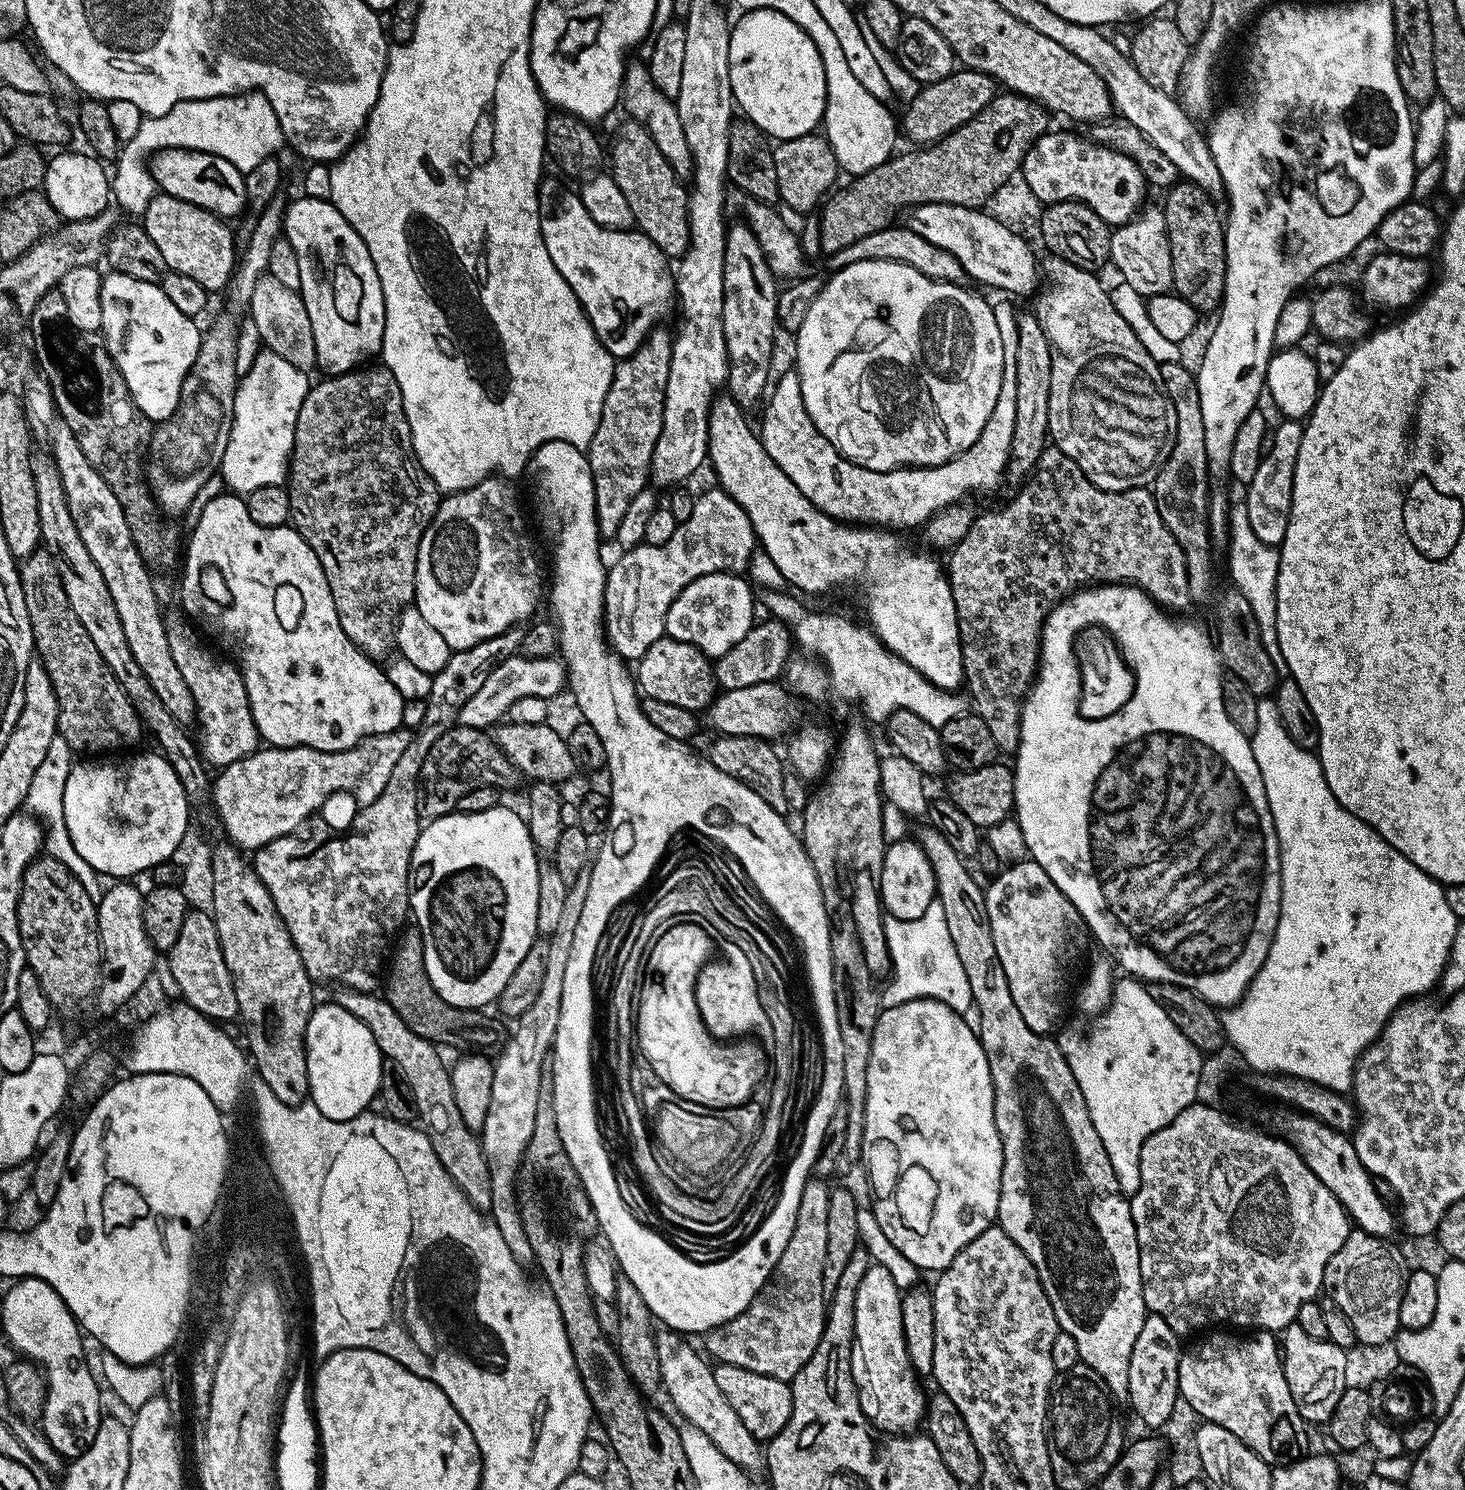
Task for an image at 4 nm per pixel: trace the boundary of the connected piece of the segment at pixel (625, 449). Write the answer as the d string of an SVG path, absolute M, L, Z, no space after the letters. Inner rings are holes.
M663 326L653 328L639 350L623 357L614 370L598 430L586 449L594 478L596 517L601 537L615 537L630 502L639 492L645 491L647 484L644 483L649 483L654 446L658 446L658 434L662 434L673 339L673 333L668 333Z

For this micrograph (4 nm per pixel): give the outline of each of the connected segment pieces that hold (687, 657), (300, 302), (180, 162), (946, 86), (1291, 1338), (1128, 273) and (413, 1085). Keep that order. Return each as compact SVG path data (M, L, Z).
M667 636L660 637L637 661L636 681L641 693L650 700L667 702L682 709L705 711L718 692L715 669L711 659L689 643L680 643Z
M263 275L254 286L254 294L250 294L247 311L254 318L254 326L258 326L260 343L267 351L286 358L286 362L305 370L316 368L316 351L314 350L314 334L310 326L310 314L306 314L304 299L295 288L282 286L278 278Z
M162 148L151 157L150 171L156 179L157 189L163 195L182 198L221 218L236 215L239 217L248 203L248 195L244 189L245 173L226 162L226 158L218 158L212 152L199 152L189 148Z
M958 68L938 82L923 85L900 116L901 133L916 146L927 146L948 136L954 130L973 120L982 109L991 104L998 94L998 85L992 76L981 71Z
M1292 1324L1282 1332L1282 1363L1290 1394L1298 1406L1298 1414L1309 1425L1327 1425L1338 1398L1342 1398L1348 1380L1348 1356L1345 1349L1326 1340L1310 1338L1300 1324Z
M1141 207L1131 220L1119 225L1112 232L1110 242L1110 260L1120 271L1119 279L1145 298L1165 295L1172 288L1172 259L1164 209L1148 207Z
M341 987L337 996L334 996L334 1002L342 1006L342 1010L350 1010L370 1034L374 1034L374 1042L380 1048L381 1057L384 1060L392 1060L398 1070L406 1077L406 1082L410 1082L410 1090L414 1093L414 1102L418 1102L418 1120L422 1125L423 1131L428 1133L430 1146L434 1146L434 1154L438 1154L438 1162L446 1166L446 1174L450 1174L452 1181L466 1194L466 1198L474 1207L481 1210L488 1210L492 1207L492 1187L490 1186L490 1170L484 1157L484 1147L480 1144L480 1137L466 1122L462 1122L462 1113L458 1110L458 1102L454 1102L454 1086L452 1085L452 1073L449 1065L444 1065L444 1060L440 1057L441 1049L432 1044L426 1038L414 1034L398 1014L394 1014L394 1006L390 1006L383 995L373 994L371 992L356 992L353 988Z

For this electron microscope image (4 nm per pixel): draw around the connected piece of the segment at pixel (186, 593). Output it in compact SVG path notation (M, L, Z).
M227 495L214 497L200 512L200 521L197 522L196 529L193 530L192 537L188 540L188 553L184 556L184 577L180 580L180 600L184 603L183 611L189 617L195 618L200 608L204 608L206 615L214 615L216 612L216 575L220 575L220 588L224 591L225 598L228 599L228 605L217 614L216 624L222 631L229 632L234 639L240 640L241 646L244 647L240 652L238 667L240 673L244 675L246 694L250 698L250 710L256 728L260 732L261 741L273 748L313 748L319 752L341 752L354 747L368 736L386 734L401 727L405 723L406 701L402 698L402 694L398 694L398 690L394 690L394 682L390 682L387 671L383 667L379 668L376 665L379 663L373 657L365 656L354 642L350 642L350 638L346 638L346 630L342 630L342 622L338 618L338 610L334 606L334 598L326 582L326 574L314 550L310 550L308 543L291 526L282 528L258 526L258 522L250 518L247 503L239 495Z

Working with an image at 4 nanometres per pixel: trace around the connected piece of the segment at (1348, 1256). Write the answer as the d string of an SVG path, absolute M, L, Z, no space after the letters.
M1349 1231L1346 1242L1342 1242L1342 1250L1338 1250L1334 1258L1330 1258L1324 1271L1326 1296L1333 1299L1338 1310L1346 1316L1353 1328L1355 1339L1360 1344L1368 1344L1367 1346L1395 1341L1397 1332L1401 1331L1400 1307L1410 1269L1405 1260L1405 1253L1400 1248L1396 1249L1392 1242L1391 1239L1382 1236L1371 1236L1368 1232Z

